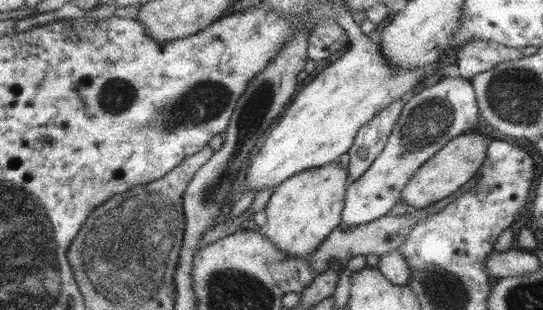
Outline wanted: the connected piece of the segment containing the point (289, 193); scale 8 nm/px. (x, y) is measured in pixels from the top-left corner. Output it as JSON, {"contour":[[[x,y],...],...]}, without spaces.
{"contour":[[[337,161],[311,169],[301,170],[286,178],[273,188],[272,195],[264,206],[266,227],[260,230],[262,236],[269,238],[284,256],[306,258],[310,256],[320,242],[341,224],[341,211],[346,193],[347,169],[340,167]]]}

